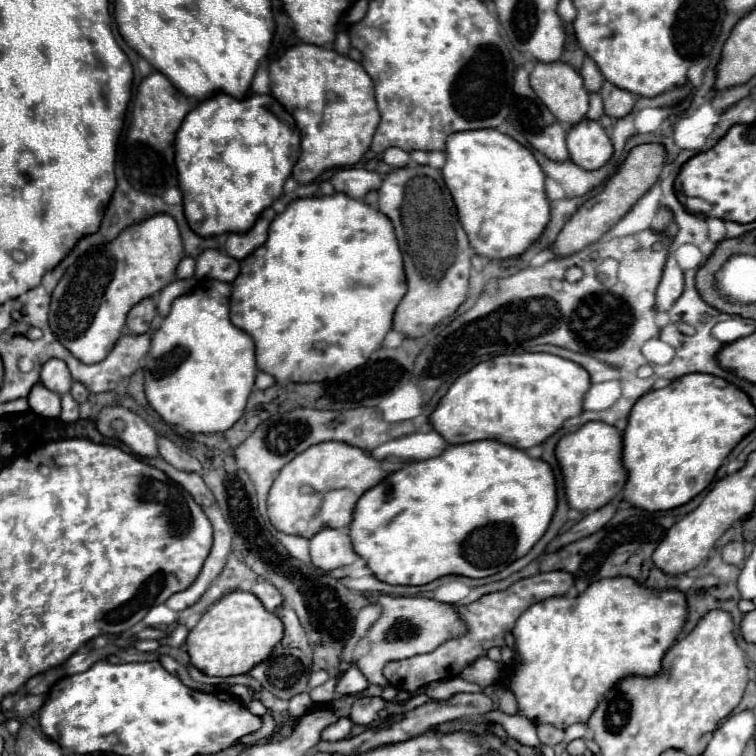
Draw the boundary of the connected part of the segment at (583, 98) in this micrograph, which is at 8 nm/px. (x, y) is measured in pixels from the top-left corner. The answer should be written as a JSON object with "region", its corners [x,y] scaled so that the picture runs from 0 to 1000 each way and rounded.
{"region":[[[712,82],[701,98],[701,111],[722,143],[749,169],[762,167],[778,148],[778,122],[770,101],[746,82]]]}

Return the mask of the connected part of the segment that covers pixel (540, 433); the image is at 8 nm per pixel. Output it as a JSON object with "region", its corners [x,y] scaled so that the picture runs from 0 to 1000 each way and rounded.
{"region":[[[667,468],[635,479],[603,500],[569,556],[593,587],[653,579],[698,595],[735,574],[751,553],[770,548],[778,513],[780,495],[762,479],[733,468]]]}

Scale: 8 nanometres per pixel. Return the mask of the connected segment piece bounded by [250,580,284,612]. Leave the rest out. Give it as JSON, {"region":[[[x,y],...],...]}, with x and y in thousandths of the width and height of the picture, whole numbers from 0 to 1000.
{"region":[[[349,767],[341,770],[341,772],[336,772],[331,783],[333,783],[333,786],[349,799],[349,804],[357,807],[357,810],[362,810],[365,804],[370,804],[373,796],[376,796],[370,780],[368,780],[365,775],[360,775],[357,770],[349,770]]]}

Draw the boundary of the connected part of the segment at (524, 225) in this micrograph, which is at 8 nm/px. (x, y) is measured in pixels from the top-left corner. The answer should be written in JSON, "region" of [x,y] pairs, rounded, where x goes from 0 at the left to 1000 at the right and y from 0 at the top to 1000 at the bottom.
{"region":[[[619,172],[590,185],[585,235],[595,251],[606,288],[632,339],[669,344],[690,339],[720,307],[728,278],[720,254],[722,233],[706,204],[659,172]]]}

